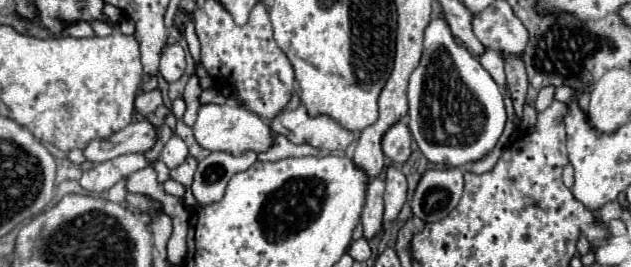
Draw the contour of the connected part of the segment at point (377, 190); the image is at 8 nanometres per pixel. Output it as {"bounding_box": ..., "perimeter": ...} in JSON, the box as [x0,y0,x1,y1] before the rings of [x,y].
{"bounding_box":[361,171,383,239],"perimeter":[[[383,171],[369,185],[367,203],[365,203],[365,209],[361,215],[361,223],[365,229],[365,239],[375,237],[383,227]]]}

